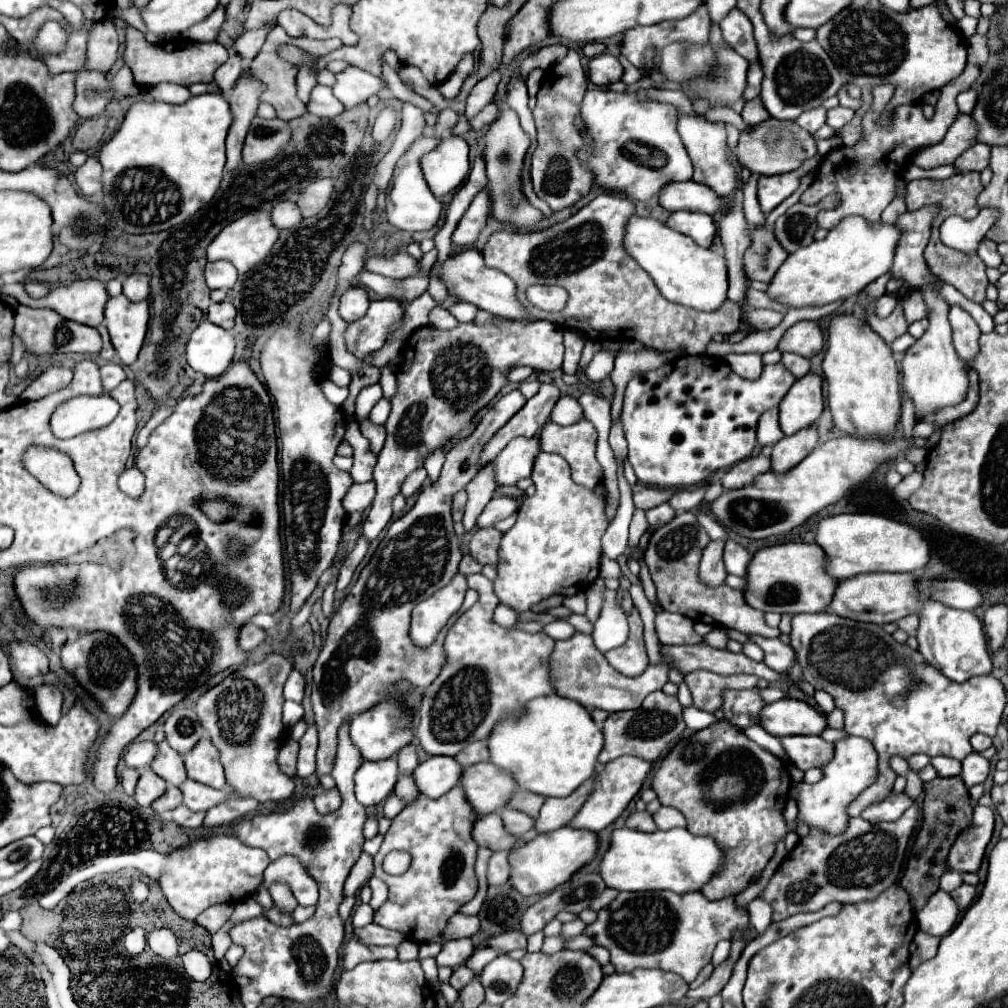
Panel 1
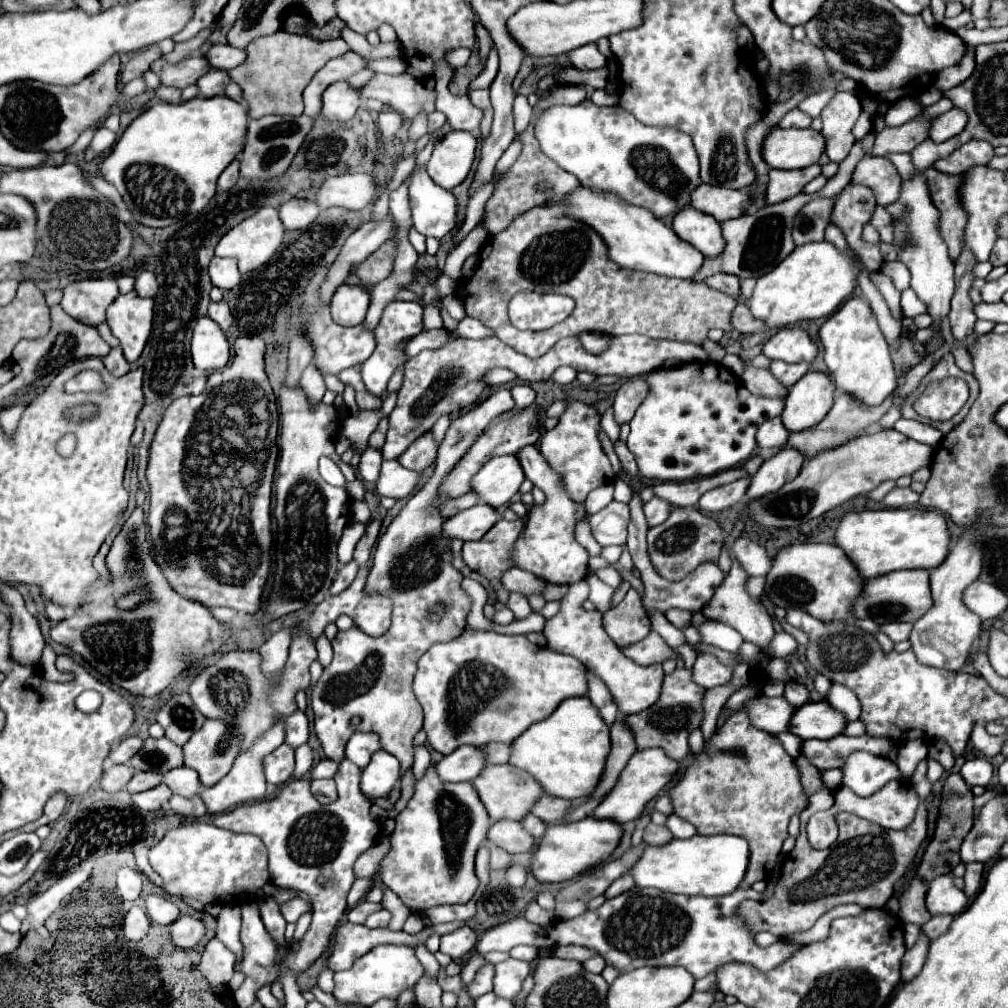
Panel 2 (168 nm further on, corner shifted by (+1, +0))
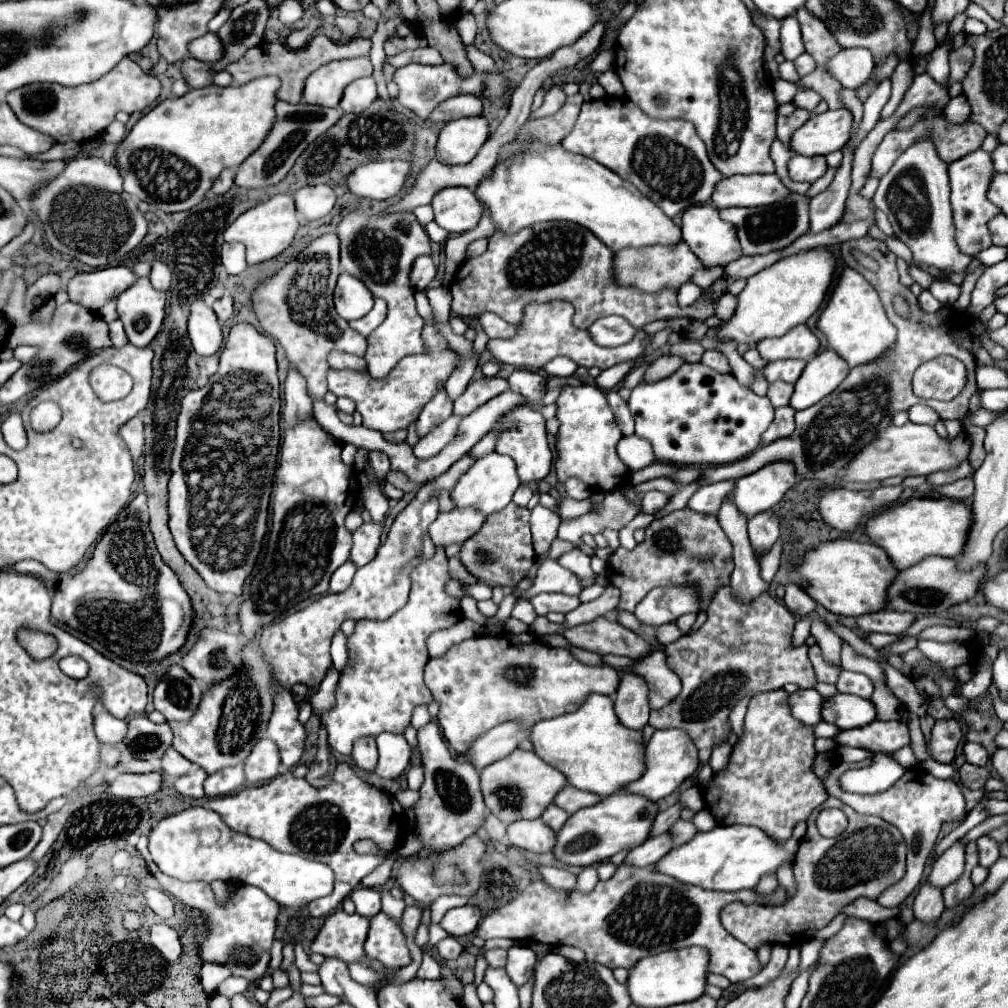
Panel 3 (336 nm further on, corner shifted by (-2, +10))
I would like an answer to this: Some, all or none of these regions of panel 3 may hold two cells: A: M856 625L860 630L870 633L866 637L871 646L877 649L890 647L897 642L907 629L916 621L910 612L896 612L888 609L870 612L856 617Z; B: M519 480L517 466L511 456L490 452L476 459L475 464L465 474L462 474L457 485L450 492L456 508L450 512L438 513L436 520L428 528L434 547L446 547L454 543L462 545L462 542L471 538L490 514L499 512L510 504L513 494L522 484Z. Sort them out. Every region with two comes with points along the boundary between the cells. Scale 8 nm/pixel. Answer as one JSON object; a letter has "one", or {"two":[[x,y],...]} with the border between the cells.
{"A":{"two":[[870,634],[883,632],[901,635]]},"B":{"two":[[456,508],[474,506],[487,516]]}}

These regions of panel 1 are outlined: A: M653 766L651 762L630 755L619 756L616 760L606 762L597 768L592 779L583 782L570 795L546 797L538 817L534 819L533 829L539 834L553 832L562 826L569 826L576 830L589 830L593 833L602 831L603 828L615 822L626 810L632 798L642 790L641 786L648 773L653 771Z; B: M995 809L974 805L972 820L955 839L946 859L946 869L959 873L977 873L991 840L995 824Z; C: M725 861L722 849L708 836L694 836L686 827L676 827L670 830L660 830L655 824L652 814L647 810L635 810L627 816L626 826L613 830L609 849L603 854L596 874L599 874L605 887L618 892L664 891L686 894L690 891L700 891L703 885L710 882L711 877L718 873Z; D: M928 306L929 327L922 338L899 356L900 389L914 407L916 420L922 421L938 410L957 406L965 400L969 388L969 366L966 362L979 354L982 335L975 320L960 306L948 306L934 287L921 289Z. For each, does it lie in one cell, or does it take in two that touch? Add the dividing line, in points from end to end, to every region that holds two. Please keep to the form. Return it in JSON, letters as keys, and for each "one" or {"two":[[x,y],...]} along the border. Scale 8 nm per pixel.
{"A":{"two":[[592,779],[590,790],[583,805],[566,825]]},"B":"one","C":{"two":[[625,827],[647,832],[657,829]]},"D":{"two":[[950,307],[947,318],[951,328],[952,346],[965,363]]}}

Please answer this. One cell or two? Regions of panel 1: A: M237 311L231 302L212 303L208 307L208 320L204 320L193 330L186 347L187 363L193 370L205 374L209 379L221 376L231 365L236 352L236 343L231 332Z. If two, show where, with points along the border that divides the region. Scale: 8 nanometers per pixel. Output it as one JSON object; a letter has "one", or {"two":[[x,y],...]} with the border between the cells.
{"A":{"two":[[207,320],[219,325],[230,331]]}}

